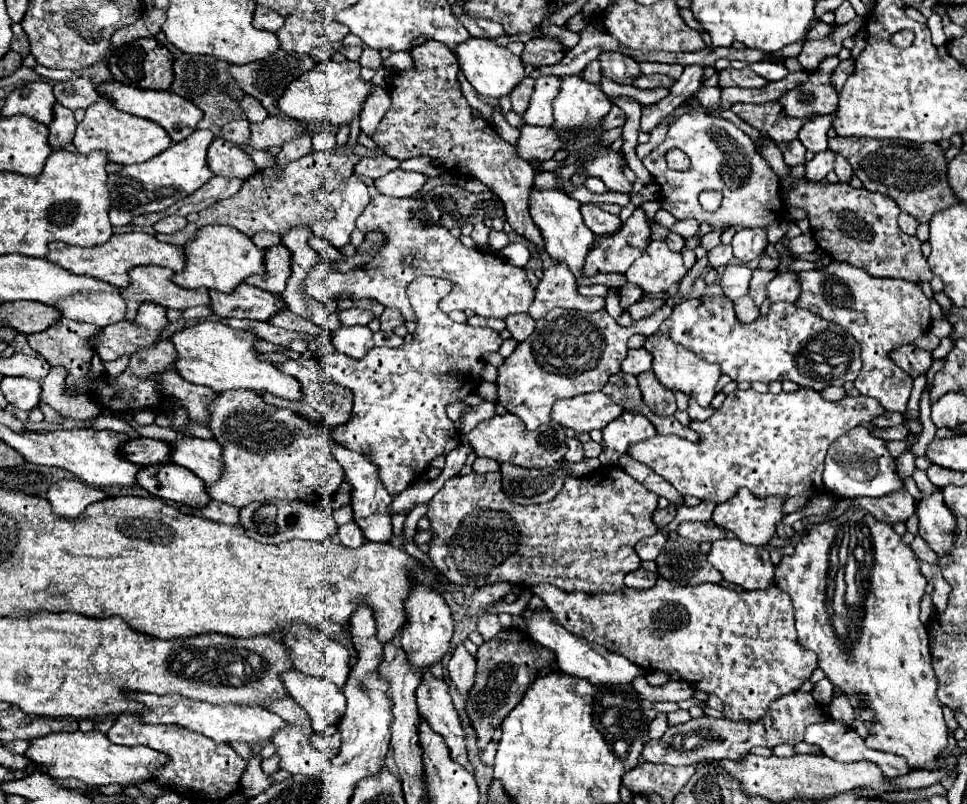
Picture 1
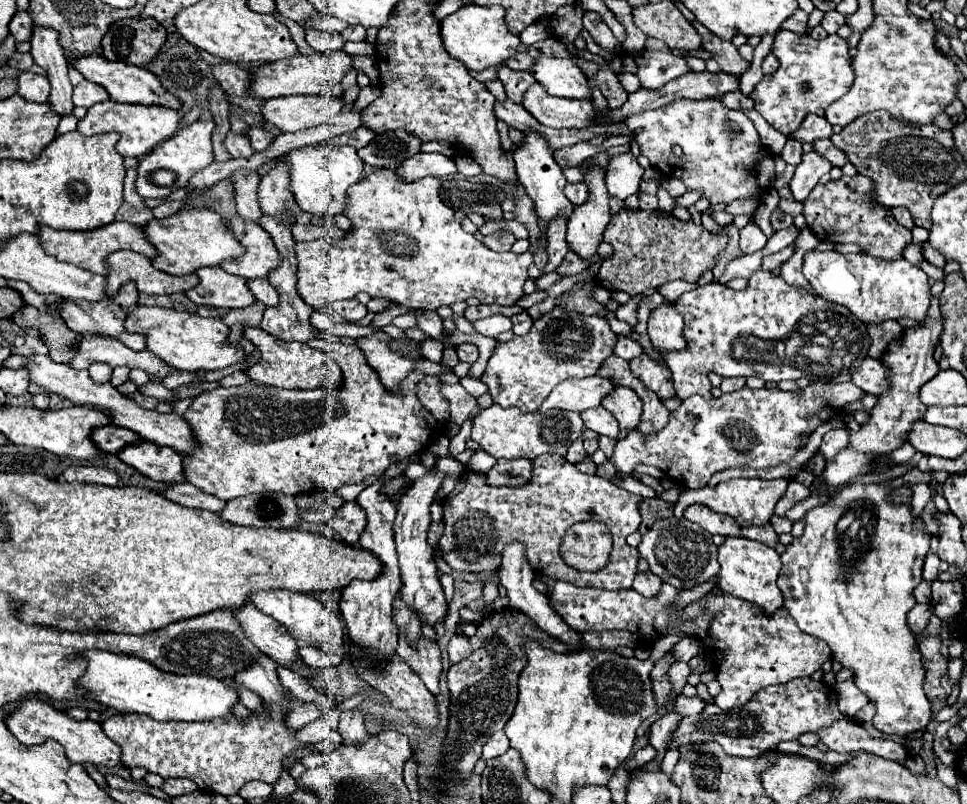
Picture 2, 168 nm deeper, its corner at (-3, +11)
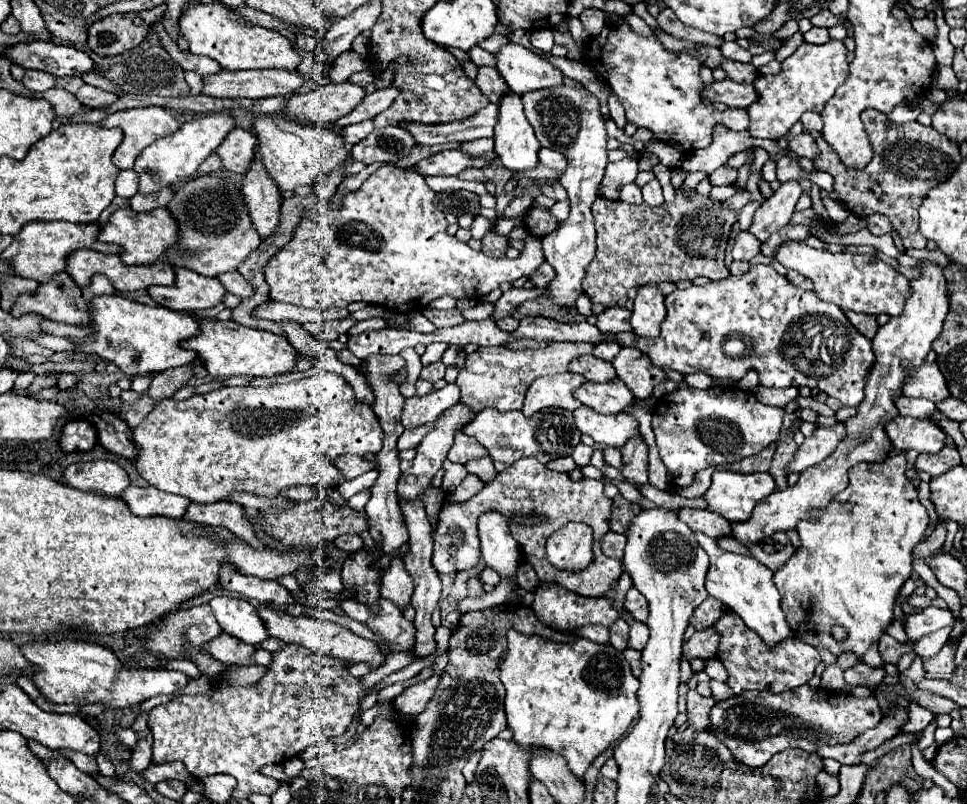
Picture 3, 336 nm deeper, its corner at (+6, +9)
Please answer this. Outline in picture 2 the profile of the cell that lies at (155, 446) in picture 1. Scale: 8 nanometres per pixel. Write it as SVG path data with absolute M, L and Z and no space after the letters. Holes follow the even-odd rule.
M106 425L106 427L94 429L92 439L106 453L120 453L120 449L124 449L132 443L144 441L144 439L140 439L138 433L132 433L130 429L124 429L118 425Z

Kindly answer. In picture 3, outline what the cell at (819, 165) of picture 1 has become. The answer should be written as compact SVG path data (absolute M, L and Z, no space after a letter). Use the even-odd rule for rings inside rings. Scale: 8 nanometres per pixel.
M797 181L781 183L777 193L773 193L769 199L765 199L765 203L755 211L749 233L753 233L761 241L767 241L767 237L771 233L779 231L783 225L789 223L801 193L803 191Z

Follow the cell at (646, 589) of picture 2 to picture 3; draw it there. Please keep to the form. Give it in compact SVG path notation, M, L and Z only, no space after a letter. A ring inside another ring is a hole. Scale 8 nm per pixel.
M631 587L631 589L627 591L625 609L633 615L635 621L639 621L639 623L647 623L647 599L645 599L635 587Z

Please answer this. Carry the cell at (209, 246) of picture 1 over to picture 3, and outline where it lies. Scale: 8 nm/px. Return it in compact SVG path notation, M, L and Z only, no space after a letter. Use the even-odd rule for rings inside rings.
M159 207L155 211L147 213L135 213L131 209L117 209L109 221L101 227L99 239L105 243L115 243L119 245L121 251L121 261L125 265L147 265L155 261L167 261L167 251L175 245L177 239L177 225L175 219L169 215L165 207Z

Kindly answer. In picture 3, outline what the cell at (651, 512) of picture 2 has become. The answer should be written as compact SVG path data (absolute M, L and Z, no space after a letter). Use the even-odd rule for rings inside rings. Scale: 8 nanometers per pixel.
M621 495L613 497L613 507L611 507L611 519L609 519L609 529L623 533L631 521L631 517L635 517L635 513L639 513L641 507L637 503L627 501Z

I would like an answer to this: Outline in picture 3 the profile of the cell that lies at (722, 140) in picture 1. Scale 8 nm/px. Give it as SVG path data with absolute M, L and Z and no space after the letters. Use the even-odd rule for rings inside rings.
M619 17L617 23L607 23L599 35L589 37L585 59L621 99L627 121L651 129L655 141L663 141L683 153L711 145L715 125L725 125L731 131L749 129L745 109L729 107L719 111L701 103L699 93L703 81L699 77L699 59L685 51L667 51L659 37L635 33L623 17Z

